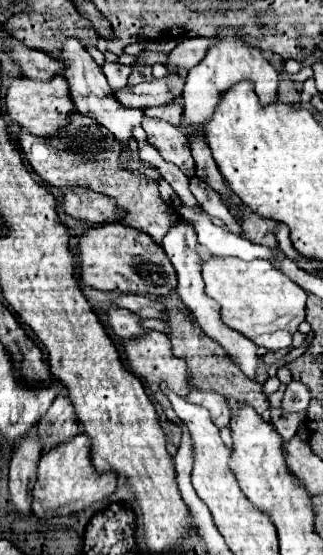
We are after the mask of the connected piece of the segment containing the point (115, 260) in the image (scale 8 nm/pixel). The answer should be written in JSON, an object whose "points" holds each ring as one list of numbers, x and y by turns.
{"points":[[121,223,91,225,79,237,79,275,81,283,101,291,157,295,167,297,175,293,177,277,171,261,163,253,163,247,153,243,147,233,125,227]]}

